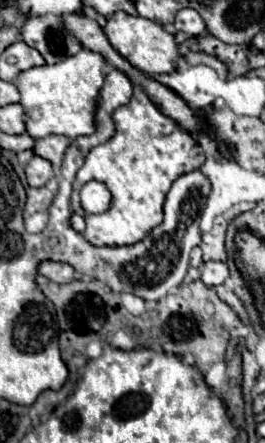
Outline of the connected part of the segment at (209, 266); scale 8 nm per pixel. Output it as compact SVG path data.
M209 261L209 263L203 265L201 281L203 281L207 287L217 287L217 285L221 285L227 277L229 277L229 267L227 267L225 261Z

